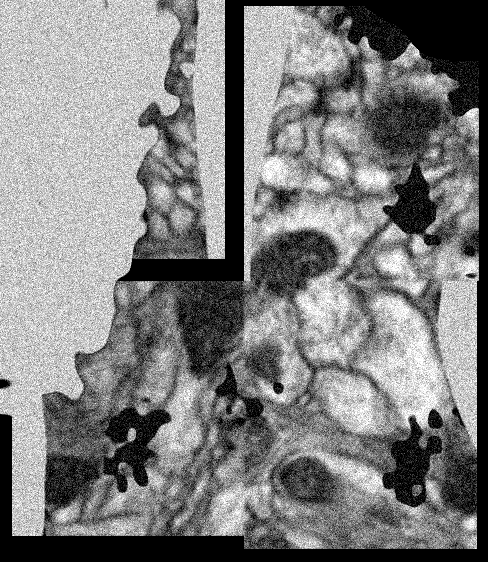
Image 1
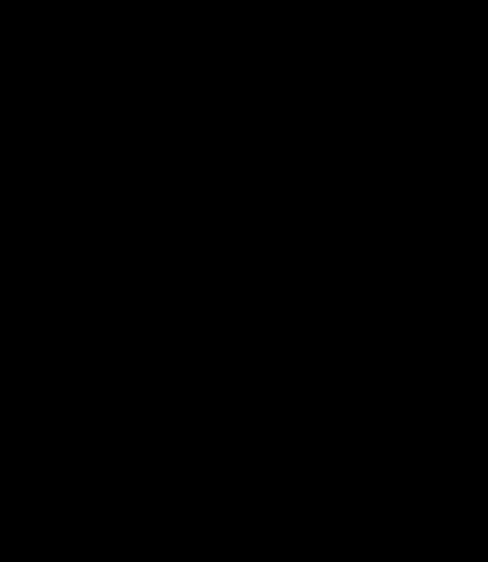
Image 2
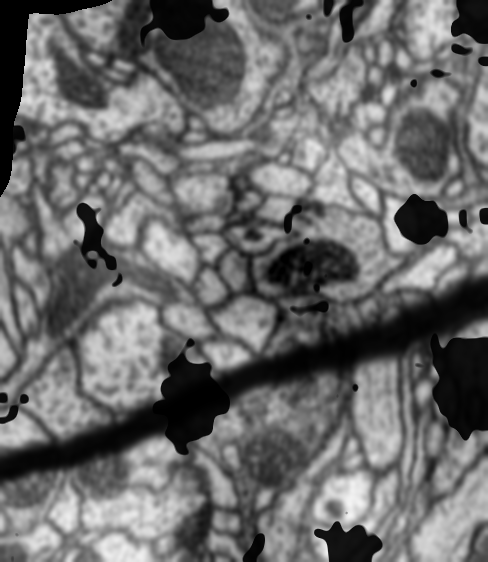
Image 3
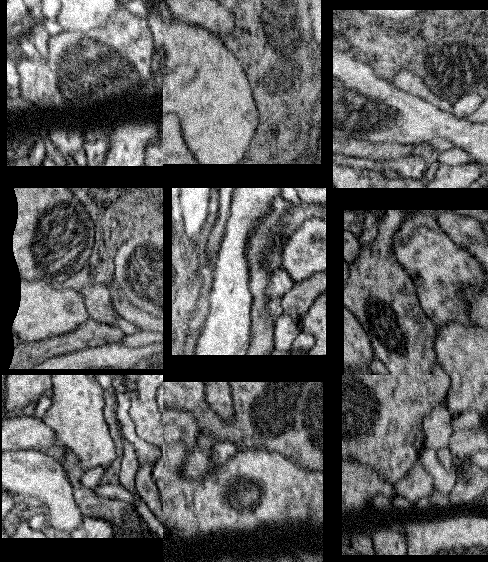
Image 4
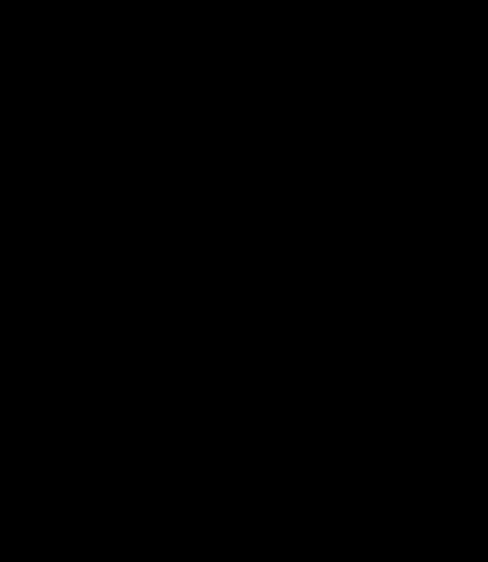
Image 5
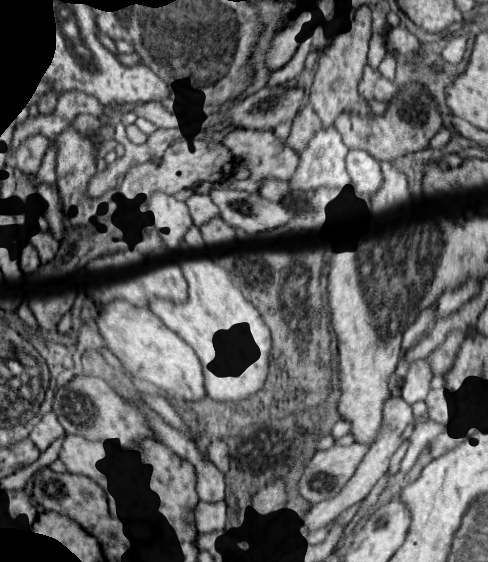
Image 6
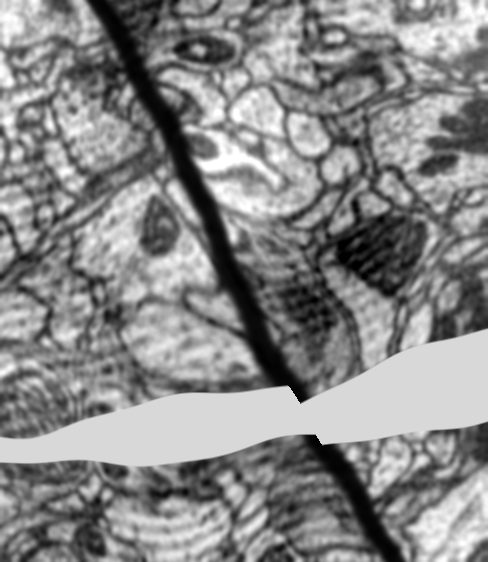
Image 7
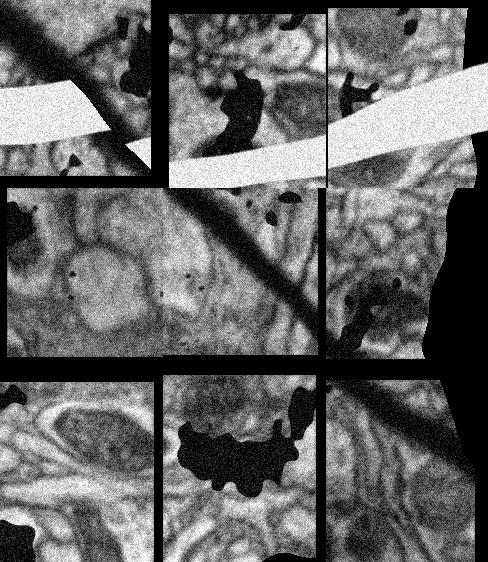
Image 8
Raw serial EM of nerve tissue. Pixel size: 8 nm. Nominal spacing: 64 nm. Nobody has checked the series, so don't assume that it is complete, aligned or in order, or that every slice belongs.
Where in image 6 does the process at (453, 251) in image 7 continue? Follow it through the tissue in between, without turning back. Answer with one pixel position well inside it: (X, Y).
(447, 303)

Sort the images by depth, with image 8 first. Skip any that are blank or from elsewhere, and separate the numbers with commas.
8, 4, 1, 3, 6, 7

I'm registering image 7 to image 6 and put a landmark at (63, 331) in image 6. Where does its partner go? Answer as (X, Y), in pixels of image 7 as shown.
(80, 350)

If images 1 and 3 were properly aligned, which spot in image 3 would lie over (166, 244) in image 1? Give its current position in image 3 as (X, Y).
(216, 292)

